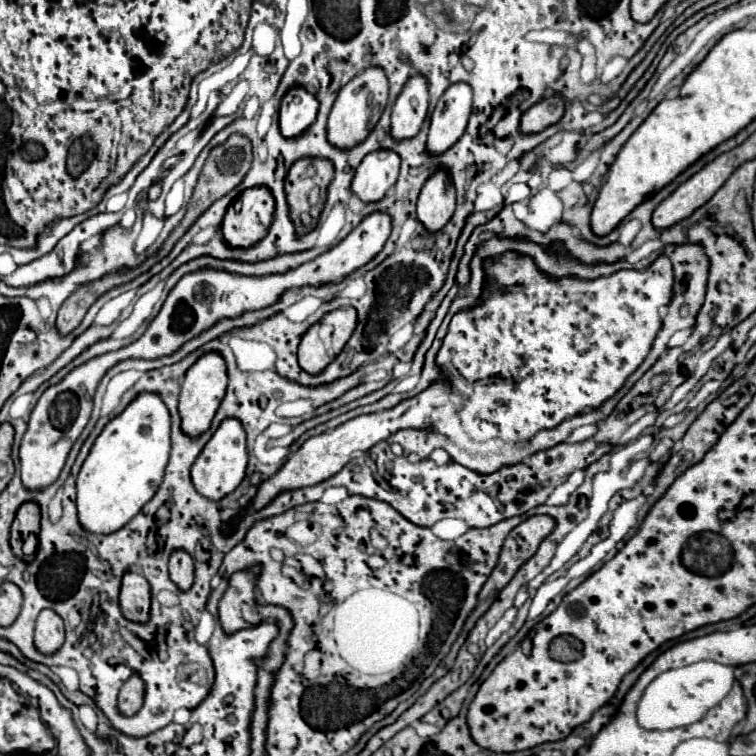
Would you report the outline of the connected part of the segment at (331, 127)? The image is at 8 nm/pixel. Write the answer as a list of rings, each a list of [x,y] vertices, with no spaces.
[[[371,66],[357,74],[353,80],[349,80],[337,94],[337,100],[331,108],[329,114],[329,124],[327,124],[327,140],[329,144],[337,148],[353,148],[357,142],[365,140],[377,120],[381,118],[381,112],[387,104],[387,94],[389,94],[389,82],[379,66]]]

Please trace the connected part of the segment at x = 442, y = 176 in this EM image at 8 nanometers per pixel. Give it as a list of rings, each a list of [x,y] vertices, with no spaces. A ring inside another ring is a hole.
[[[445,168],[435,170],[425,186],[421,188],[417,200],[417,218],[429,230],[441,230],[455,210],[455,186]]]

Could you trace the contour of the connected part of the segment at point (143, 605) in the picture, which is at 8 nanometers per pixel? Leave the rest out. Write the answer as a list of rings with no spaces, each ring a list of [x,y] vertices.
[[[125,572],[121,582],[119,604],[121,612],[127,620],[133,622],[147,622],[149,618],[149,604],[151,604],[151,590],[145,576],[135,572]]]

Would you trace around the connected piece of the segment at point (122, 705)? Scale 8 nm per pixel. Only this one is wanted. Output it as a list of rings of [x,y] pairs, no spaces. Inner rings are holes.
[[[133,674],[119,692],[119,710],[125,716],[133,716],[143,706],[145,696],[145,682],[139,674]]]

